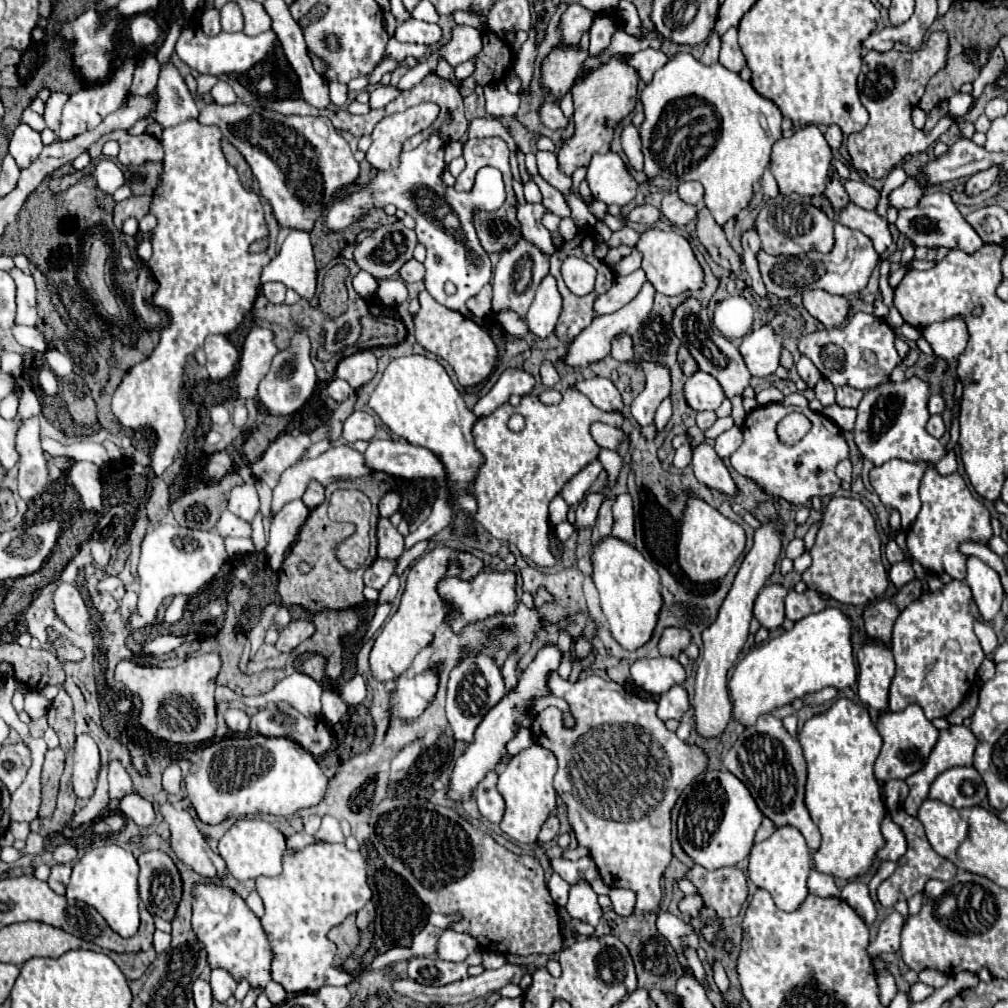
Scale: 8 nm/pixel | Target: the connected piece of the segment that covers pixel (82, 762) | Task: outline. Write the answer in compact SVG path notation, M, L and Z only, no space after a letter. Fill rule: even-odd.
M79 735L73 751L73 787L77 797L91 797L99 775L99 747L91 735Z

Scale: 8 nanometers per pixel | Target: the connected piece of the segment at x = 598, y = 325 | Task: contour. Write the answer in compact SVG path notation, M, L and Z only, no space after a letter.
M647 281L647 283L641 287L641 291L635 295L635 299L631 299L631 301L629 301L625 307L621 307L617 313L613 313L613 315L603 315L603 317L593 319L593 323L591 323L587 329L583 329L583 331L579 333L579 337L571 343L569 353L567 353L567 365L571 365L571 367L587 367L589 363L595 363L595 361L601 361L603 357L607 357L607 355L609 355L609 343L611 343L611 339L613 339L615 335L621 335L621 333L633 335L633 333L641 327L643 319L649 315L651 307L653 307L653 297L655 297L655 287Z

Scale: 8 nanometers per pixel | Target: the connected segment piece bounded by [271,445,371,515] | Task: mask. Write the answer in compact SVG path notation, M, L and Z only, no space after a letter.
M339 445L339 447L331 447L327 449L325 453L321 453L317 459L311 459L311 461L299 461L295 465L291 465L287 471L283 471L283 475L279 477L279 483L275 485L273 489L273 503L271 503L271 515L279 513L279 509L293 501L293 499L299 499L305 491L307 491L307 485L311 481L317 481L321 483L323 487L327 487L329 483L333 483L335 479L355 479L355 477L363 477L371 473L367 467L365 467L365 461L363 461L363 455L359 451L355 451L353 447L349 445Z

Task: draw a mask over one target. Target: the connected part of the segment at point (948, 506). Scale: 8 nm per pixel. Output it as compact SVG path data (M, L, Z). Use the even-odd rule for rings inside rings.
M929 467L921 479L919 499L921 499L921 511L909 527L905 549L901 549L891 539L885 549L887 561L893 565L899 561L915 559L921 563L921 567L927 573L933 573L933 575L949 573L953 579L965 581L965 563L969 557L959 551L959 545L961 543L989 545L989 539L993 537L989 509L971 495L971 491L967 489L959 473L941 477L933 467Z

